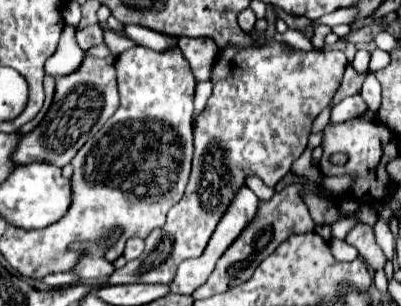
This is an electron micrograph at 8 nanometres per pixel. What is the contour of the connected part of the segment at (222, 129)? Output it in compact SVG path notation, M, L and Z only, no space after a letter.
M272 43L262 47L246 47L234 49L226 47L220 49L218 59L212 67L212 83L214 91L206 103L206 109L200 113L196 127L194 127L194 161L192 161L192 175L186 187L182 201L178 201L162 227L154 229L146 237L144 253L128 261L122 269L116 269L106 285L120 285L120 283L162 283L168 285L178 265L184 259L200 257L210 235L214 233L220 217L224 215L228 203L236 195L238 187L244 183L246 175L260 175L268 187L274 187L288 171L290 165L302 155L306 149L312 119L330 105L334 93L340 87L344 77L348 59L340 49L324 49L324 51L288 51L284 43Z

